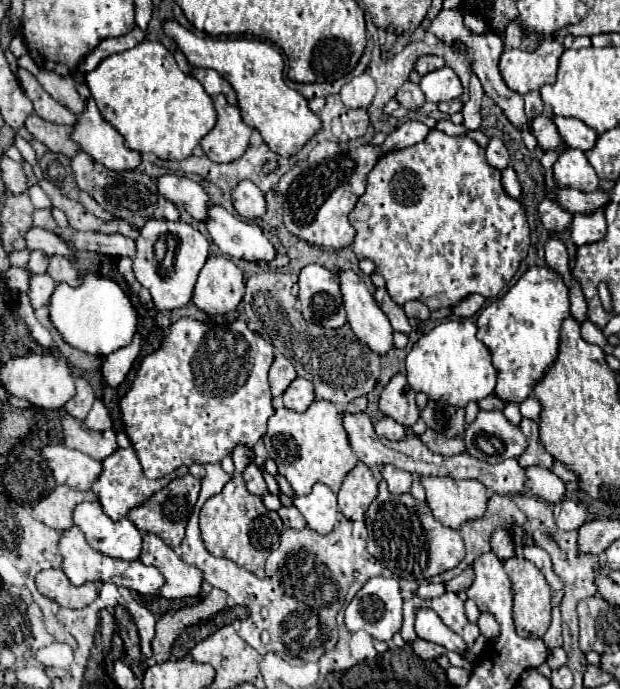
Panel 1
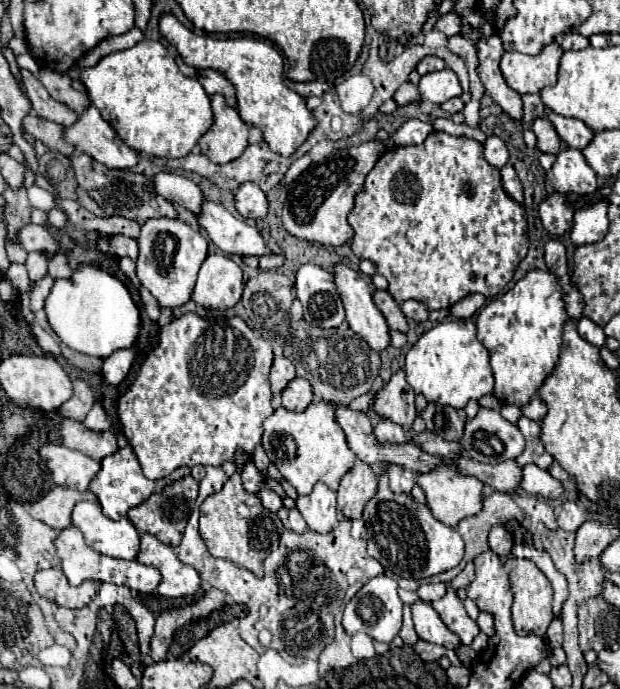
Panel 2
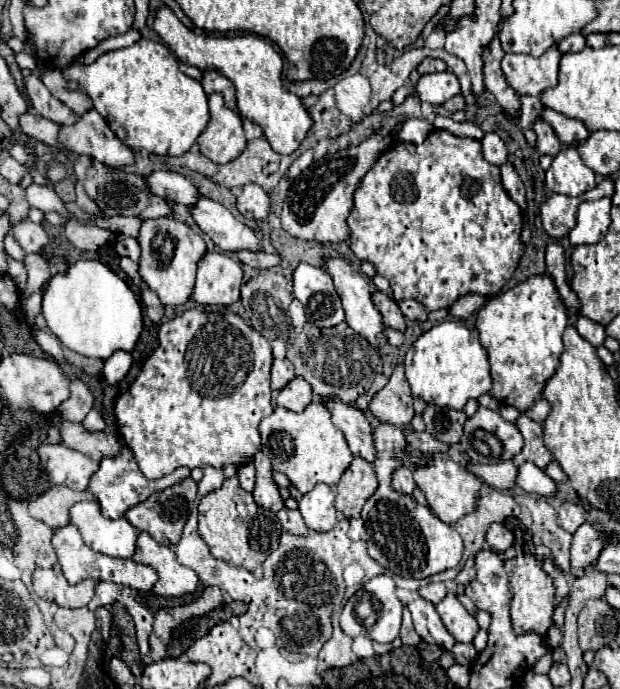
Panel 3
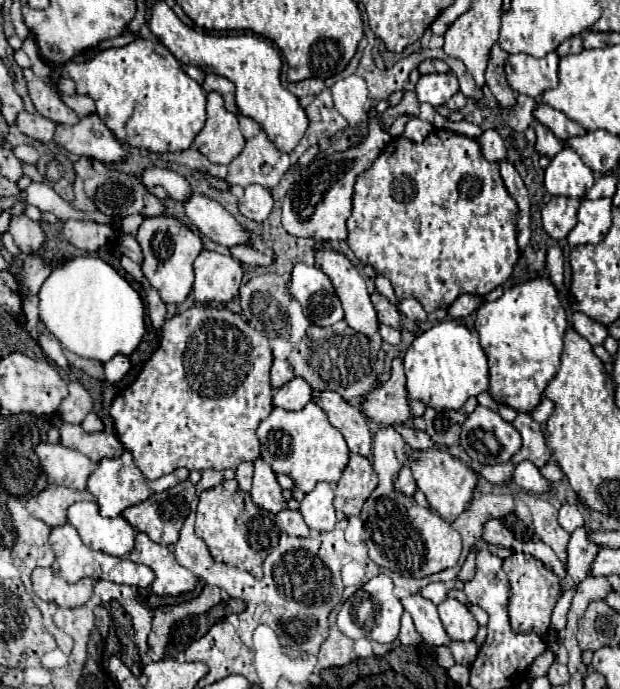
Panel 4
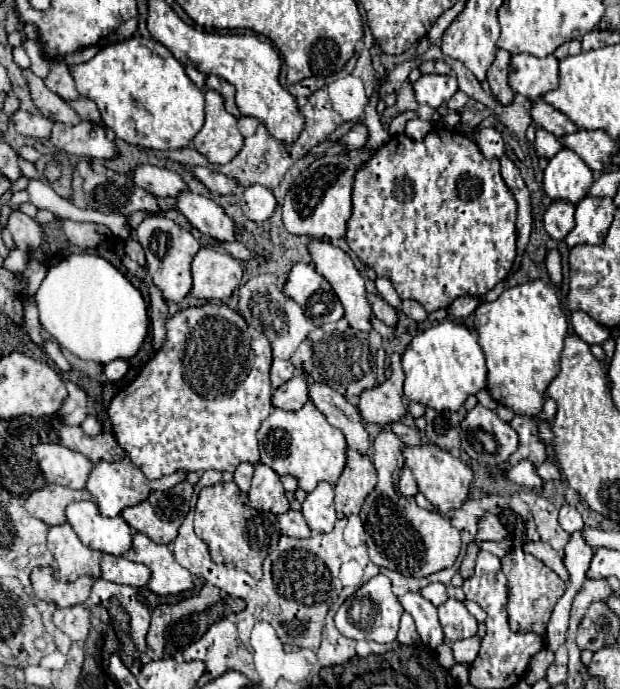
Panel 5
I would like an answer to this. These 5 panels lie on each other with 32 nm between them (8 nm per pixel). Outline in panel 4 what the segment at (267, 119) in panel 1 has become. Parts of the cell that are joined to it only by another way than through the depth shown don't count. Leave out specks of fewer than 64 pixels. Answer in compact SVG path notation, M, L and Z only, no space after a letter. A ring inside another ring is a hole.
M158 2L152 8L150 30L160 38L160 42L182 62L198 66L202 72L216 72L236 86L236 104L242 116L256 120L262 130L268 134L272 144L280 152L292 152L302 136L308 130L308 116L300 106L298 98L288 92L280 82L282 58L274 44L262 36L254 34L236 34L236 36L212 36L198 34L204 32L188 28L168 6L166 2Z

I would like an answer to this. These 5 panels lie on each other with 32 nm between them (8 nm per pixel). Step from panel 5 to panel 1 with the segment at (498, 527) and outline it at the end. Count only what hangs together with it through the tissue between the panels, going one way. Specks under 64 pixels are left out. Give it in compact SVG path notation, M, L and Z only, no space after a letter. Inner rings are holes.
M496 530L492 534L492 552L500 558L500 560L508 560L514 556L514 544L512 544L512 536L506 530Z

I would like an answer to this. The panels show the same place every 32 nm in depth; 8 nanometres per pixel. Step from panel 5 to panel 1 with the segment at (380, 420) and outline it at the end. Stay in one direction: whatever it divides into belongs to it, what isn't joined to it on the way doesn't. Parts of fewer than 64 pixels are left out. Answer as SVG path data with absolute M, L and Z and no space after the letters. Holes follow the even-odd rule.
M404 374L392 376L392 382L380 394L380 410L392 416L404 428L410 428L420 418L420 408L416 404L416 392L408 386Z

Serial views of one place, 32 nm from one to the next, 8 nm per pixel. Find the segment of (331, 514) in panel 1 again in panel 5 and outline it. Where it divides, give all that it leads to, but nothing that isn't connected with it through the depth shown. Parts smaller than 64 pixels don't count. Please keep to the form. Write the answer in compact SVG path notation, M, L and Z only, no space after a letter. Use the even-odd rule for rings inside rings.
M320 482L314 492L302 502L302 516L312 532L332 532L336 522L334 512L334 488L328 482Z

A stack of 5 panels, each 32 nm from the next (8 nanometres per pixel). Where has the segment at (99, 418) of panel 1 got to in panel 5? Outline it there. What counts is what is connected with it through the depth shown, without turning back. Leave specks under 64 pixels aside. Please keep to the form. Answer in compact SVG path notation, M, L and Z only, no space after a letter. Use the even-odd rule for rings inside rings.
M86 416L86 420L82 422L82 430L88 432L90 436L94 436L94 434L102 432L102 424L100 424L100 420L96 416Z

